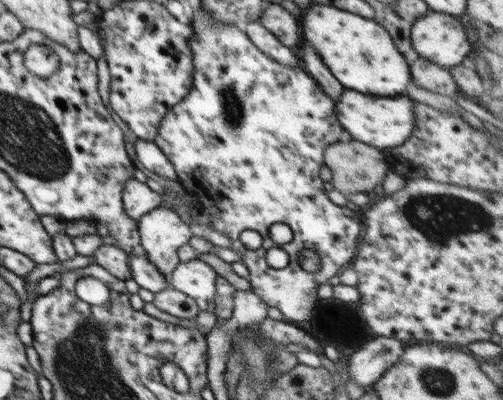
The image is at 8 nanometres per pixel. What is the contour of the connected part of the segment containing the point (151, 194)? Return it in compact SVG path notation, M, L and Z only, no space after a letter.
M136 178L125 182L122 195L126 214L138 223L138 219L152 209L164 205L163 190L151 183L141 183Z

